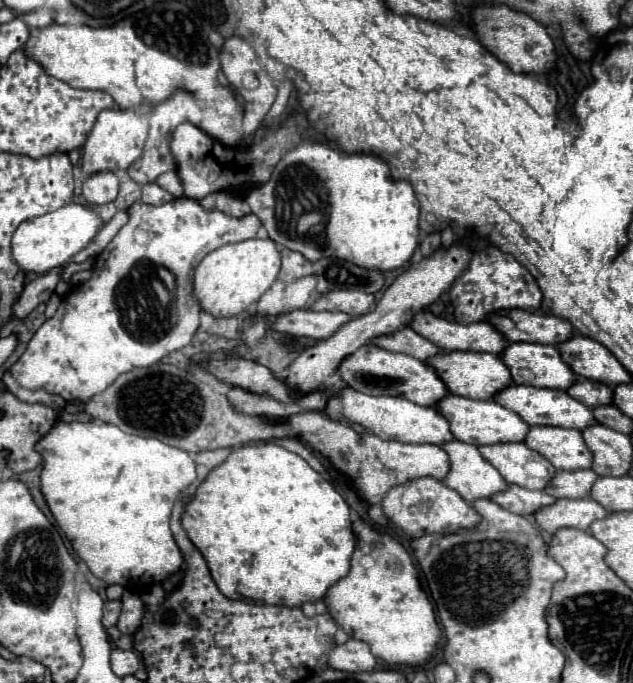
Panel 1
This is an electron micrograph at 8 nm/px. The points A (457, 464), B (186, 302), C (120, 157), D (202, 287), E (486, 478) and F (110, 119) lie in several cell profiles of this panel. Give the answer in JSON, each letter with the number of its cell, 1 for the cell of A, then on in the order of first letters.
{"A":1,"B":2,"C":3,"D":4,"E":1,"F":3}

